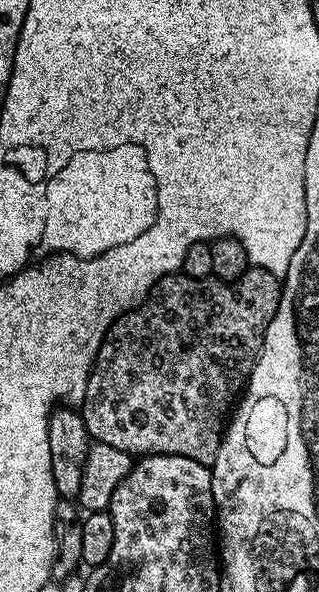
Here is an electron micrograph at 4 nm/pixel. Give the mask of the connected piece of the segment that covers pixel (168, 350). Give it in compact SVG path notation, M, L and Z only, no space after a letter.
M252 266L242 277L233 282L224 282L221 278L214 277L186 278L175 273L168 274L158 284L154 284L152 291L145 296L139 306L135 306L133 310L116 319L116 322L106 332L104 342L96 353L96 362L92 365L92 374L88 378L86 396L82 403L82 413L89 439L92 442L110 444L110 448L118 448L133 456L173 454L174 456L186 456L190 460L198 460L202 465L211 467L212 462L218 456L220 439L224 437L226 419L229 417L238 395L245 389L256 358L260 355L260 349L264 343L264 333L280 303L281 289L281 279L266 272L260 266Z

